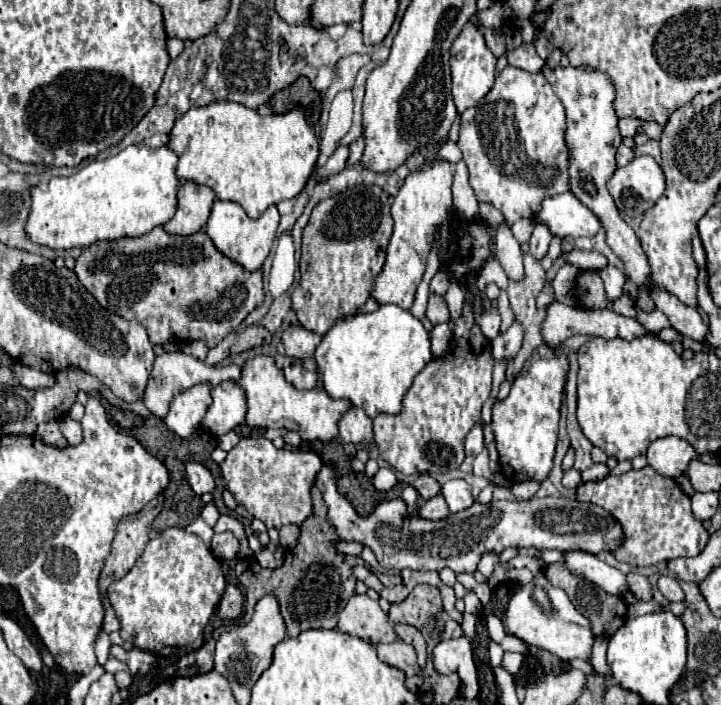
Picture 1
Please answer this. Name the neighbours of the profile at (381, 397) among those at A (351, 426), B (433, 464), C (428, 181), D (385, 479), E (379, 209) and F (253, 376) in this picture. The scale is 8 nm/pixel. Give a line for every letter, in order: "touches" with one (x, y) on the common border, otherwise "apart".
A: touches (364, 411)
B: touches (403, 396)
C: touches (395, 304)
D: apart
E: touches (338, 319)
F: touches (332, 397)

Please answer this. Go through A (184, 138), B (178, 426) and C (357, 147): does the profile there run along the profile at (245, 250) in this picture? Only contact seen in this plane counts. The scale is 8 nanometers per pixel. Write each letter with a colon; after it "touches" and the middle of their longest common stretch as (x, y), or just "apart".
A: touches (244, 209)
B: apart
C: apart

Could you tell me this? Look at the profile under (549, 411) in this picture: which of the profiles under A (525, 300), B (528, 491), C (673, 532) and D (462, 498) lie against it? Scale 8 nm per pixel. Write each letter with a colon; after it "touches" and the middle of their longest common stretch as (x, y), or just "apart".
A: touches (523, 364)
B: touches (526, 480)
C: apart
D: apart

